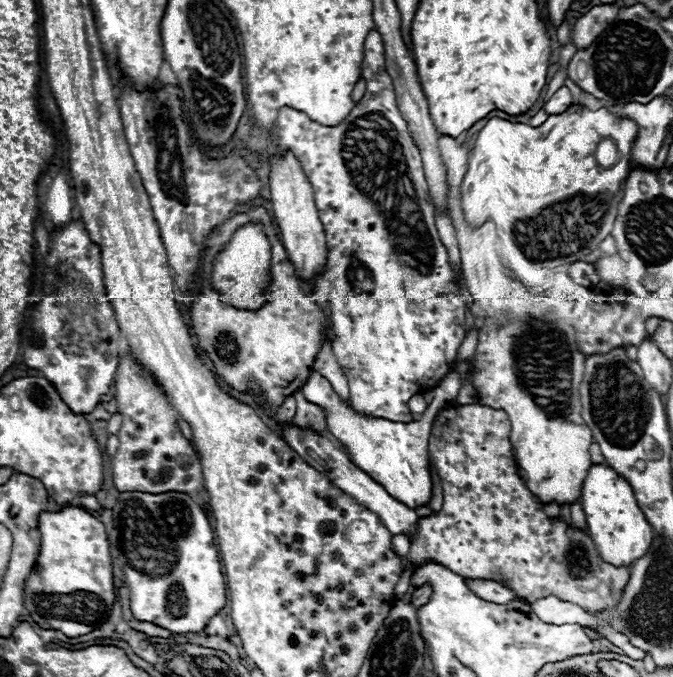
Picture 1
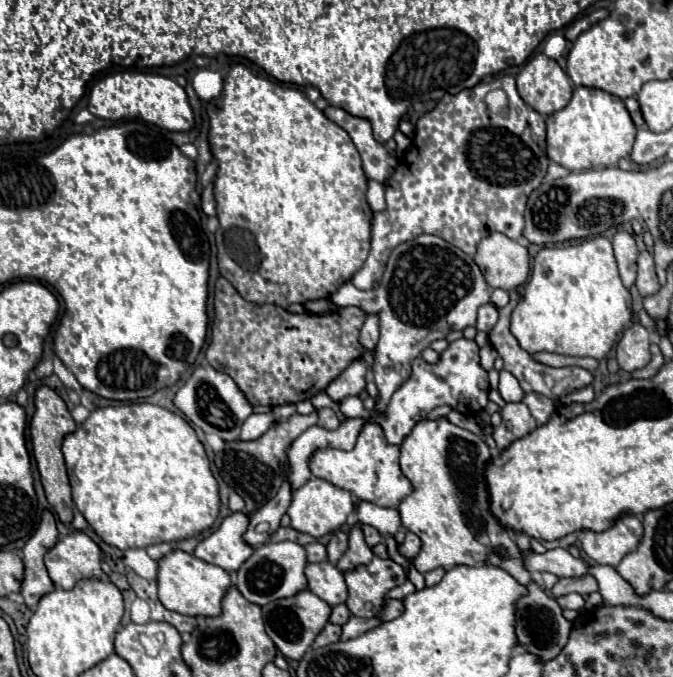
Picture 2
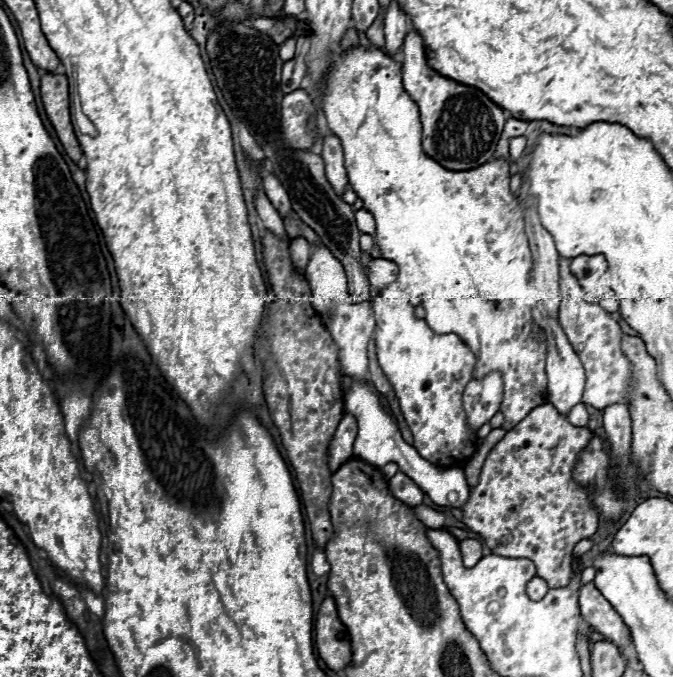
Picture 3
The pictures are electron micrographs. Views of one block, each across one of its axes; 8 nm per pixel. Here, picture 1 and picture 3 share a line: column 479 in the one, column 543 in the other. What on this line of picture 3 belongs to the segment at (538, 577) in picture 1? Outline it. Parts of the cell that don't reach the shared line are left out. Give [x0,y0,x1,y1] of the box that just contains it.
[462,404,598,588]

